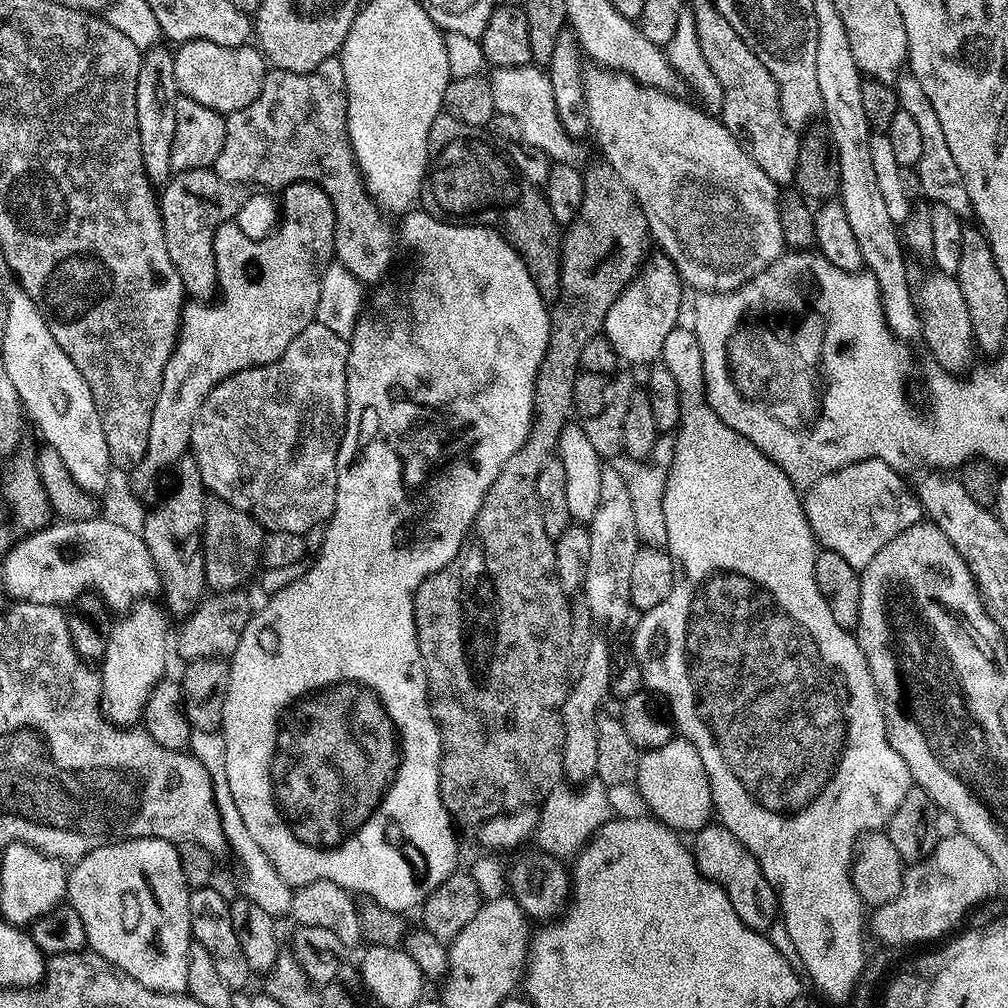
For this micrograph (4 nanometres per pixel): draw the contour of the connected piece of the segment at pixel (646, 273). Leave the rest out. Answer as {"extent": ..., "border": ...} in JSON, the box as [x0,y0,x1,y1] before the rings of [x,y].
{"extent":[602,254,686,366],"border":[[[652,254],[645,259],[638,275],[620,293],[604,319],[602,334],[614,346],[617,357],[628,364],[652,366],[660,360],[662,346],[670,330],[678,327],[680,299],[686,293],[678,270],[670,257]]]}

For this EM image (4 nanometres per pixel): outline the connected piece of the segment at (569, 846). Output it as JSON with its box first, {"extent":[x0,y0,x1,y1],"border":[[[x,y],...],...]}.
{"extent":[534,778,610,858],"border":[[[593,778],[572,788],[567,786],[555,788],[543,804],[539,805],[540,824],[534,836],[535,839],[540,839],[541,853],[557,858],[575,857],[580,849],[595,836],[596,831],[610,819],[610,812],[608,812],[610,792],[602,781]]]}

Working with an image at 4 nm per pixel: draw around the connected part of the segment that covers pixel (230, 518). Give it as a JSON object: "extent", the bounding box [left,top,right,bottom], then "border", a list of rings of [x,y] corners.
{"extent":[202,498,266,593],"border":[[[215,498],[207,501],[204,510],[204,527],[202,529],[202,547],[204,550],[204,583],[213,593],[235,592],[245,587],[244,583],[251,578],[262,564],[262,553],[266,529],[253,516],[232,508],[224,500]]]}

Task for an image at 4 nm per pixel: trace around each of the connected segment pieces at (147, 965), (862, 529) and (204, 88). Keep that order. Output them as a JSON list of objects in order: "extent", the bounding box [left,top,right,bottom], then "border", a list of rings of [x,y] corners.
[{"extent":[66,838,194,994],"border":[[[138,838],[137,840],[121,840],[119,844],[107,844],[90,854],[86,854],[81,860],[75,861],[68,873],[68,894],[66,900],[74,910],[78,910],[78,918],[82,918],[82,926],[86,926],[86,938],[88,939],[88,948],[91,951],[98,953],[102,958],[106,958],[106,962],[110,962],[115,968],[121,968],[126,974],[130,974],[130,978],[142,982],[142,986],[146,986],[150,990],[184,994],[188,991],[188,987],[186,986],[188,951],[192,943],[194,943],[192,927],[190,926],[189,891],[186,878],[182,874],[182,865],[179,862],[177,845],[171,840]]]},{"extent":[802,460,921,570],"border":[[[863,460],[850,466],[842,466],[842,470],[834,470],[814,482],[814,486],[803,493],[802,499],[804,513],[817,545],[825,552],[839,554],[841,558],[846,558],[846,562],[850,562],[850,566],[862,570],[870,562],[870,558],[874,558],[874,554],[878,554],[878,550],[882,550],[882,546],[890,542],[890,538],[898,538],[902,530],[910,530],[910,526],[921,523],[920,499],[910,487],[909,481],[907,484],[900,474],[897,469],[881,460]]]},{"extent":[174,40,266,114],"border":[[[189,40],[179,45],[174,55],[174,78],[178,82],[183,95],[194,98],[194,102],[202,102],[202,106],[210,106],[210,110],[227,114],[237,112],[262,90],[262,82],[266,75],[266,61],[259,47],[251,43],[242,46],[218,46],[218,42],[205,40]]]}]

